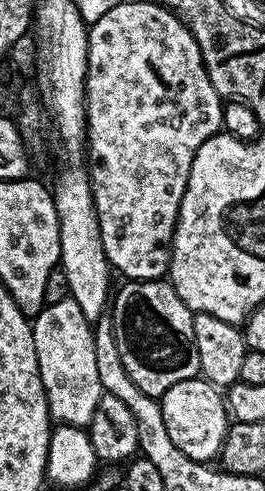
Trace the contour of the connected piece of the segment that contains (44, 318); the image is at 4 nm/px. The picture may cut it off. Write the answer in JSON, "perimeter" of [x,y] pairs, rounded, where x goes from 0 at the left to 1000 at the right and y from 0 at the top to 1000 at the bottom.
{"perimeter":[[[272,607],[238,615],[174,619],[143,644],[121,646],[117,658],[132,697],[132,729],[147,737],[147,762],[177,809],[189,857],[211,859],[219,866],[249,864],[272,872],[321,872],[343,859],[389,804],[374,778],[374,745],[358,745],[355,666],[340,652],[313,648],[313,631],[298,631],[298,615],[283,615]]]}

